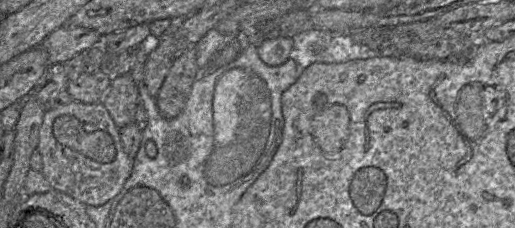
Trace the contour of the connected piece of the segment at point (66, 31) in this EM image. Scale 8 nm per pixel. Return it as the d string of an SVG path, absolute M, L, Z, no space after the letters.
M65 25L48 35L41 44L48 52L49 65L54 65L63 64L101 41L101 34L93 29Z

